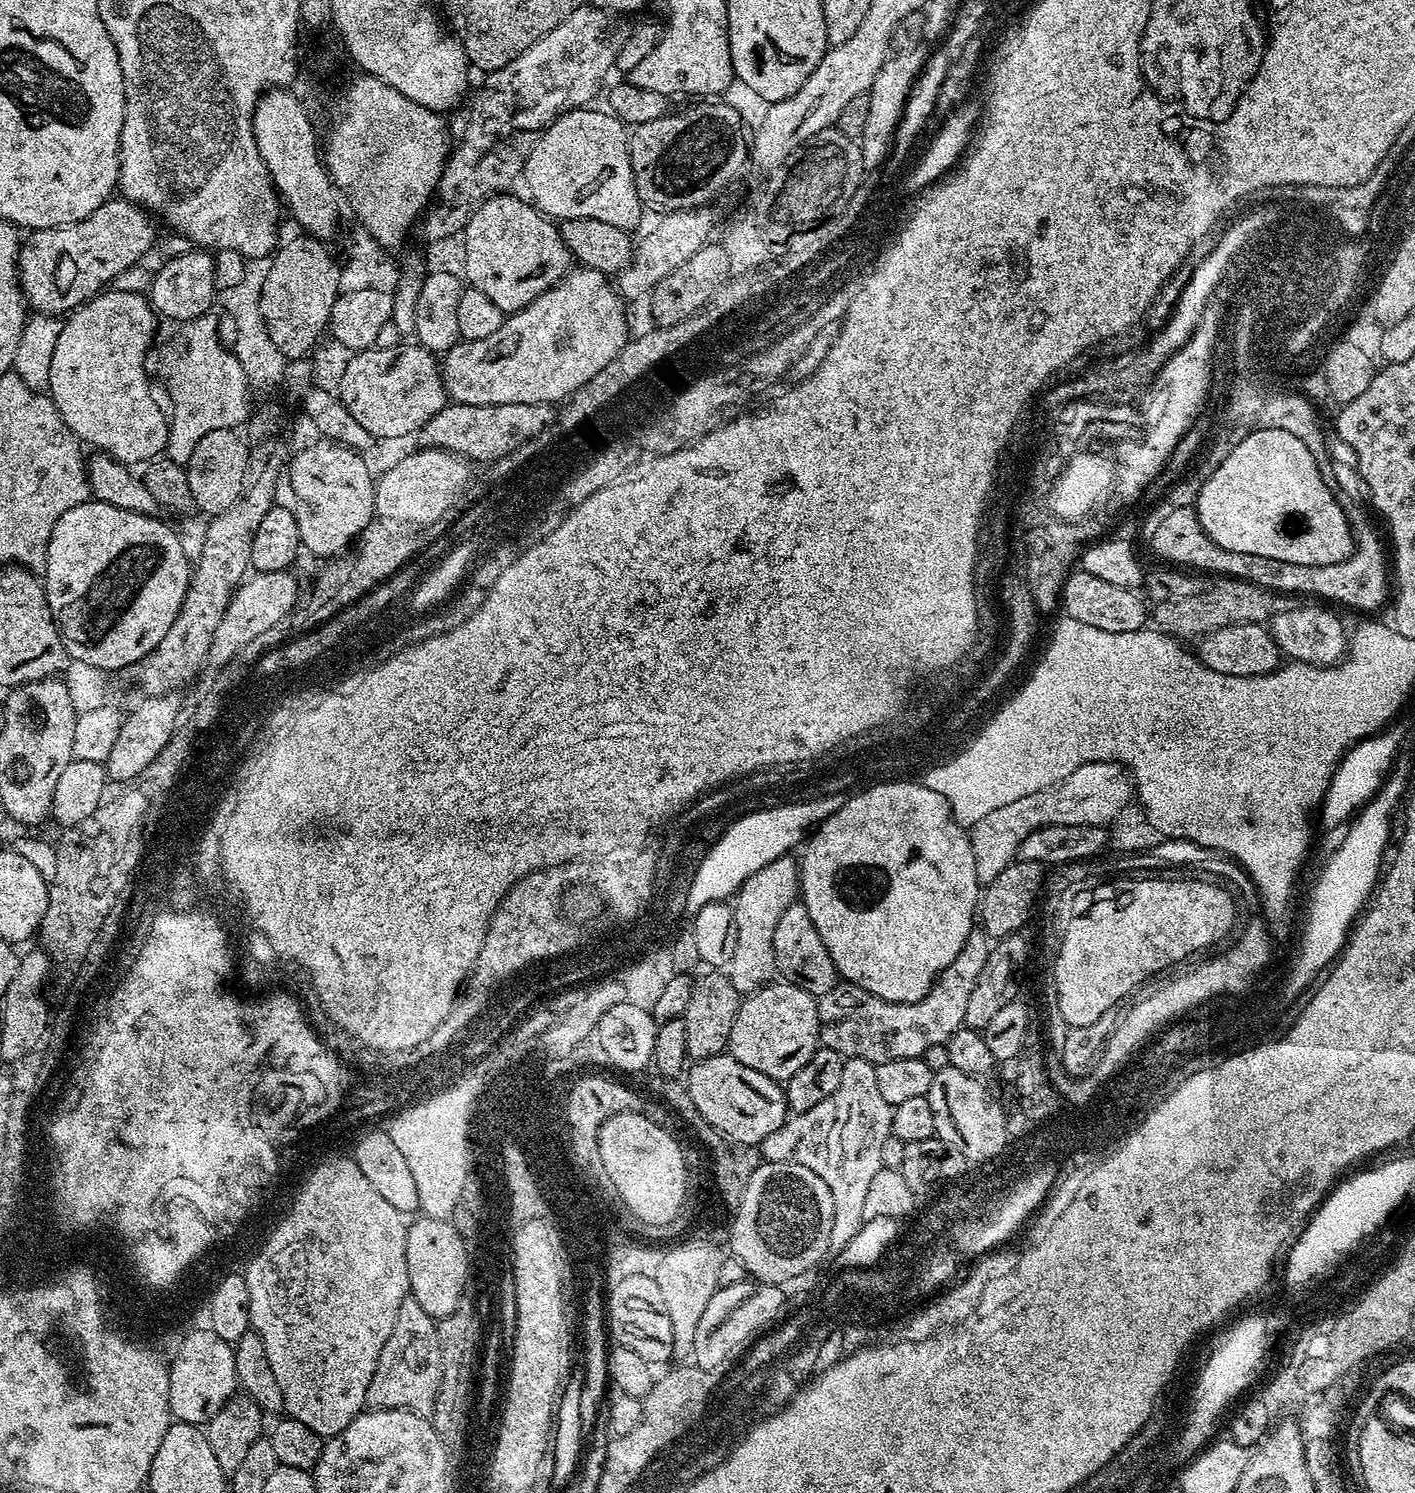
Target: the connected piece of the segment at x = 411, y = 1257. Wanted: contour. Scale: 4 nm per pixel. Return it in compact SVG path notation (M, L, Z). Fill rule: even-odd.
M421 1215L420 1220L411 1221L408 1224L408 1233L406 1234L406 1270L408 1271L408 1286L410 1295L416 1299L418 1306L422 1306L422 1310L426 1310L426 1314L437 1318L443 1318L454 1314L454 1310L460 1307L462 1301L465 1299L466 1293L464 1291L464 1248L460 1248L460 1240L456 1240L456 1232L452 1232L452 1228L448 1228L448 1224L439 1224L438 1218L430 1218L429 1216Z

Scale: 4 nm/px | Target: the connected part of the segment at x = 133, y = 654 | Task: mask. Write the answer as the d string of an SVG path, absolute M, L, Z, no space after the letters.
M89 498L84 504L66 510L50 534L48 557L42 569L44 593L52 611L52 617L64 637L64 645L71 659L86 662L112 674L119 668L131 669L162 638L166 630L174 626L190 579L190 560L184 553L184 544L155 516L134 514L130 510L118 510L106 502Z

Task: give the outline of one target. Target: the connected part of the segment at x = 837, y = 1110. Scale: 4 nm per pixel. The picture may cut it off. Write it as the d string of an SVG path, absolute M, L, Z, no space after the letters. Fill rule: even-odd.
M847 1058L838 1090L830 1098L822 1098L818 1106L810 1106L810 1110L785 1120L781 1128L758 1145L764 1160L792 1160L814 1170L830 1186L834 1198L832 1242L837 1249L844 1248L863 1224L862 1206L870 1182L886 1164L884 1143L892 1136L892 1109L893 1105L886 1103L878 1091L876 1065L862 1058Z

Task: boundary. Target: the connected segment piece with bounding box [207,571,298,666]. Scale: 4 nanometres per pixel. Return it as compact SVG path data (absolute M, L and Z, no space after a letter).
M256 572L249 575L240 587L232 593L232 601L222 614L222 622L218 622L218 630L214 632L214 642L208 651L207 663L222 666L242 650L253 638L259 638L270 626L282 622L286 614L295 606L295 590L298 580L287 572Z

